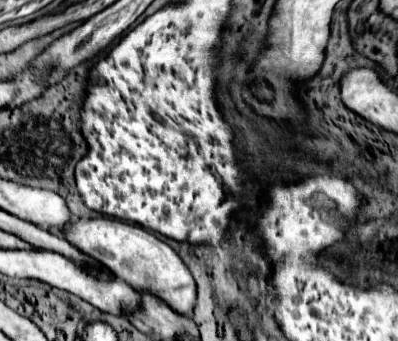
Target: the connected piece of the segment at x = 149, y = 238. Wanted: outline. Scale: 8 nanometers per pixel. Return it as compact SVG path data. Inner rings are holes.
M88 218L88 220L74 220L66 232L56 232L56 236L62 236L74 244L80 252L88 254L96 262L100 262L104 268L114 272L116 278L122 278L134 288L144 288L158 298L162 298L174 312L178 314L190 314L196 300L196 284L186 268L186 264L180 260L180 256L158 236L152 232L130 226L120 220L112 218Z

